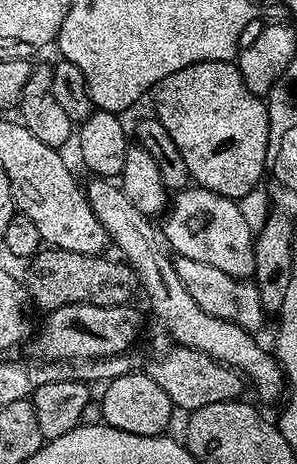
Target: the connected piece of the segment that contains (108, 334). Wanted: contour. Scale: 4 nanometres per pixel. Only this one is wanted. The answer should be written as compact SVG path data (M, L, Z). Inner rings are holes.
M72 304L52 309L45 329L37 340L37 348L46 360L98 360L129 352L141 332L141 316L133 306L91 306Z

